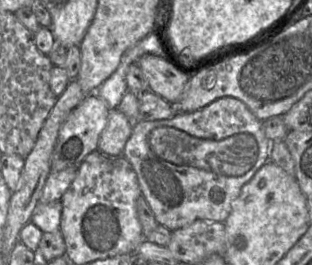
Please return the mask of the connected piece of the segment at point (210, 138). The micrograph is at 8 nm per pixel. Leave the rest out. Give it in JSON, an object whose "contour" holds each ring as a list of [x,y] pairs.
{"contour":[[[222,97],[194,112],[177,112],[170,119],[133,122],[123,156],[135,170],[141,194],[158,224],[175,231],[197,220],[223,223],[242,187],[269,161],[270,146],[262,121],[242,101]]]}

